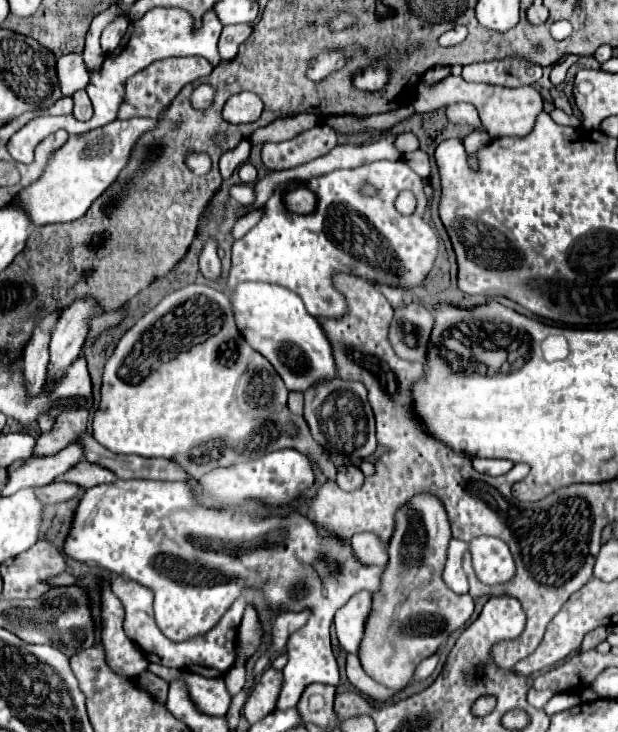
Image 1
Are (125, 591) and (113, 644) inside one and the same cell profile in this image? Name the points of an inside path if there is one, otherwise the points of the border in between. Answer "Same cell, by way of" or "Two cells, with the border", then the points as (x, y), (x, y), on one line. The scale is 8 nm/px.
Two cells, with the border (109, 582), (111, 591), (122, 602), (125, 610), (123, 625), (126, 636), (131, 638), (132, 642), (135, 642), (141, 648), (149, 663)

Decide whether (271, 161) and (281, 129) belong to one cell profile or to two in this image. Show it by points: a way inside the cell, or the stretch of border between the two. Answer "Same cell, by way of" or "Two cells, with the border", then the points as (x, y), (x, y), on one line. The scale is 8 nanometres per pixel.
Two cells, with the border (263, 145), (268, 142), (283, 142), (284, 140), (292, 139), (300, 134), (300, 132), (313, 128), (321, 121)

